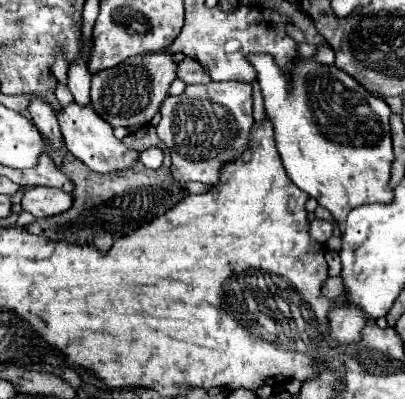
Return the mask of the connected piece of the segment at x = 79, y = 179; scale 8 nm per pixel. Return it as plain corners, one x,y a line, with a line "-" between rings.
142,126
136,132
130,132
124,140
126,146
144,150
144,148
160,148
164,152
164,162
158,170
150,170
142,164
138,164
132,170
120,172
120,174
96,174
92,172
84,162
80,162
70,152
64,156
60,170
74,182
74,204
68,212
36,220
34,224
26,226
32,234
42,234
42,226
56,226
56,240
64,240
70,244
92,244
92,236
96,232
112,232
116,236
126,234
128,230
136,230
138,226
150,222
152,218
164,214
174,204
178,204
184,198
184,190
180,184
174,182
170,174
170,152
164,146
164,142
158,138
154,126

